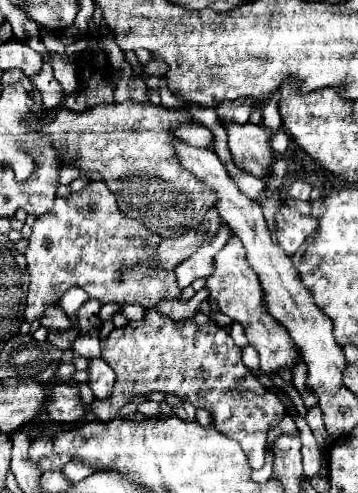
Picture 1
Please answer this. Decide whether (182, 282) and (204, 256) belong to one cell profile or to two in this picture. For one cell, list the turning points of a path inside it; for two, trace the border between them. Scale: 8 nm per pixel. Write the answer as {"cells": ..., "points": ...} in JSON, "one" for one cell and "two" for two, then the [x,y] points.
{"cells":"one","points":[[186,265]]}

